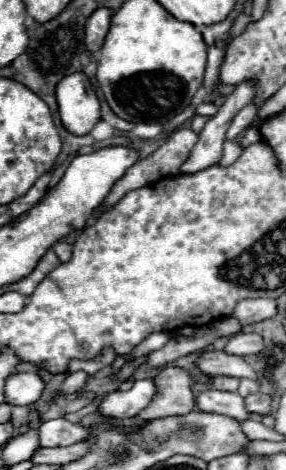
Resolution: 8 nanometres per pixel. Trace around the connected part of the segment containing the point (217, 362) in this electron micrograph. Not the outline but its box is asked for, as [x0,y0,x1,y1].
[197,352,259,380]

